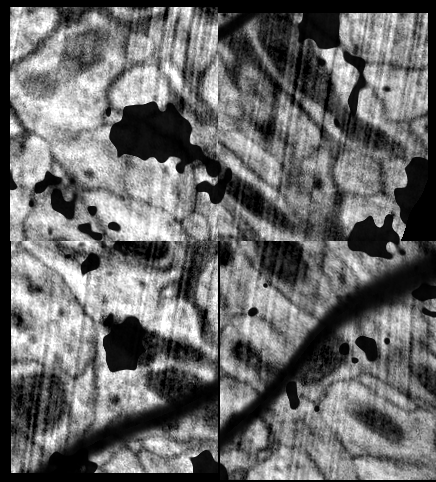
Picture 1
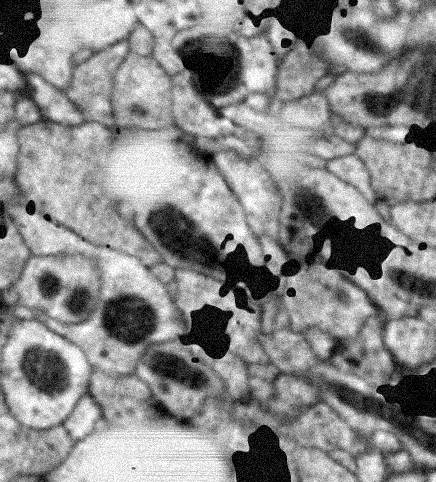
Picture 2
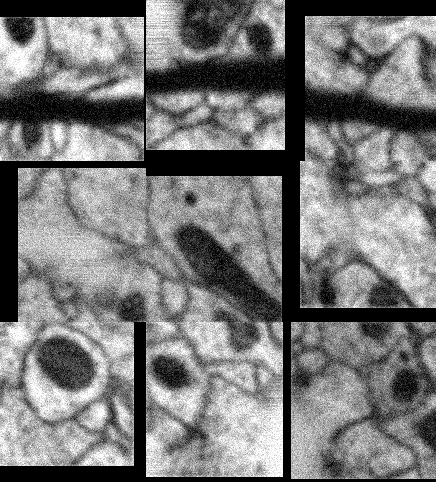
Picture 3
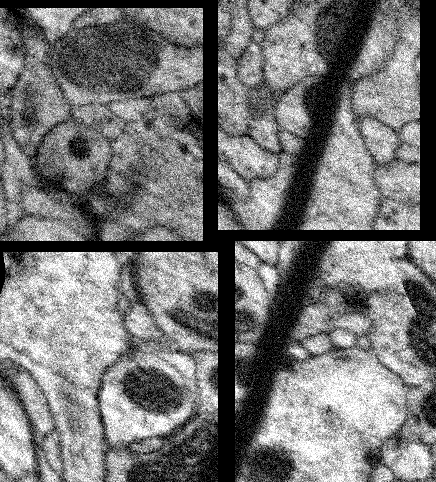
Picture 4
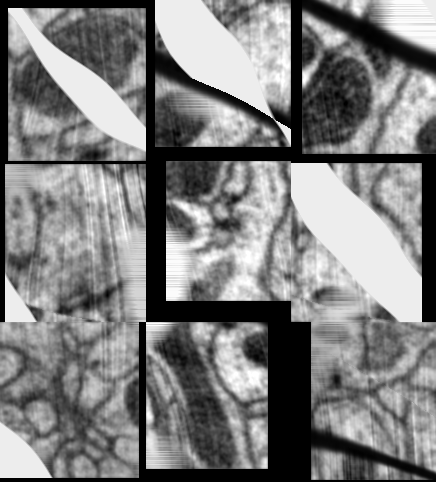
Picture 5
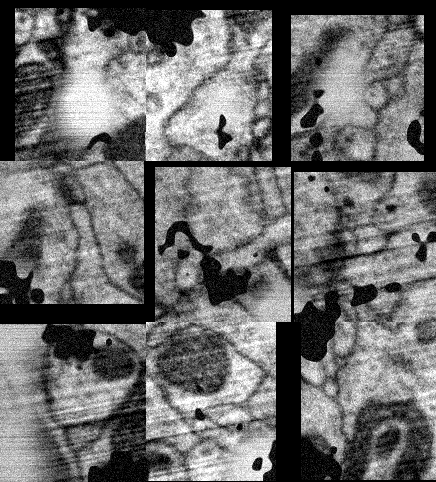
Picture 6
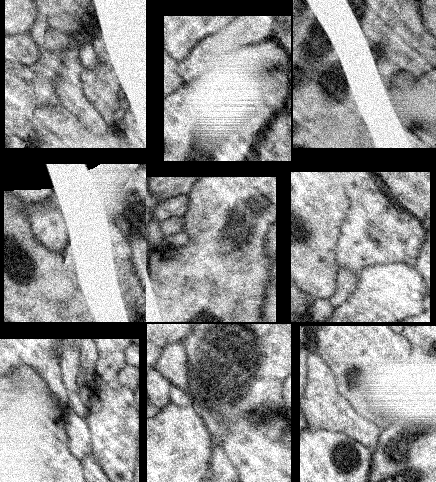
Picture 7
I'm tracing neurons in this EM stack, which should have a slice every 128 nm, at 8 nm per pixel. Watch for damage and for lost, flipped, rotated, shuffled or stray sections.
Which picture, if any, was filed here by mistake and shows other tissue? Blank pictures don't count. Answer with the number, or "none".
none

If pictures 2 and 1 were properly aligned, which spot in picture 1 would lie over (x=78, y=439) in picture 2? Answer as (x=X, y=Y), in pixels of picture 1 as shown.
(x=248, y=471)

